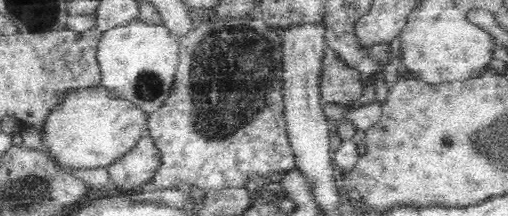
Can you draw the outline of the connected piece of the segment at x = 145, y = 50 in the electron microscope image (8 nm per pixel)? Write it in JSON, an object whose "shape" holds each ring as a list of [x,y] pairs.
{"shape":[[[140,19],[106,29],[100,35],[95,54],[99,86],[105,88],[110,98],[124,100],[149,117],[170,92],[178,62],[177,38],[164,24],[144,24]]]}

